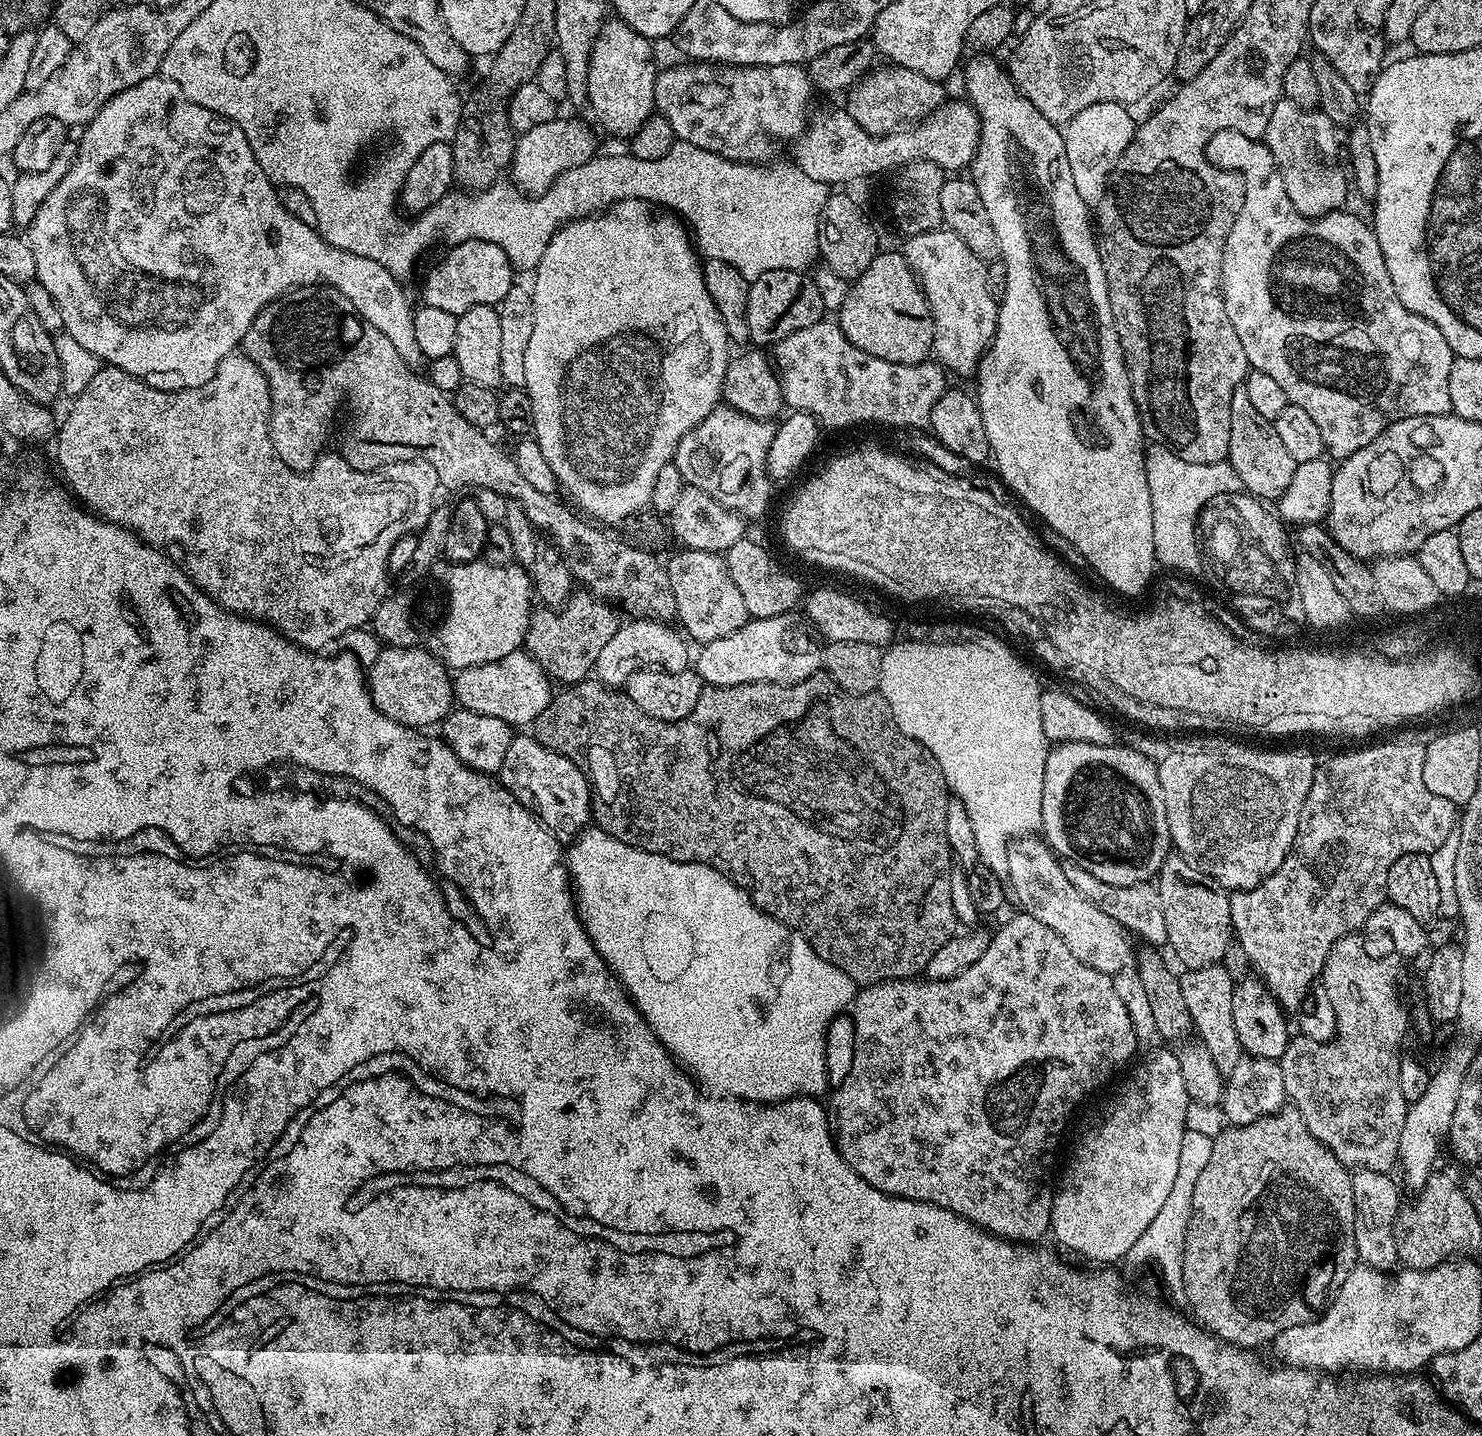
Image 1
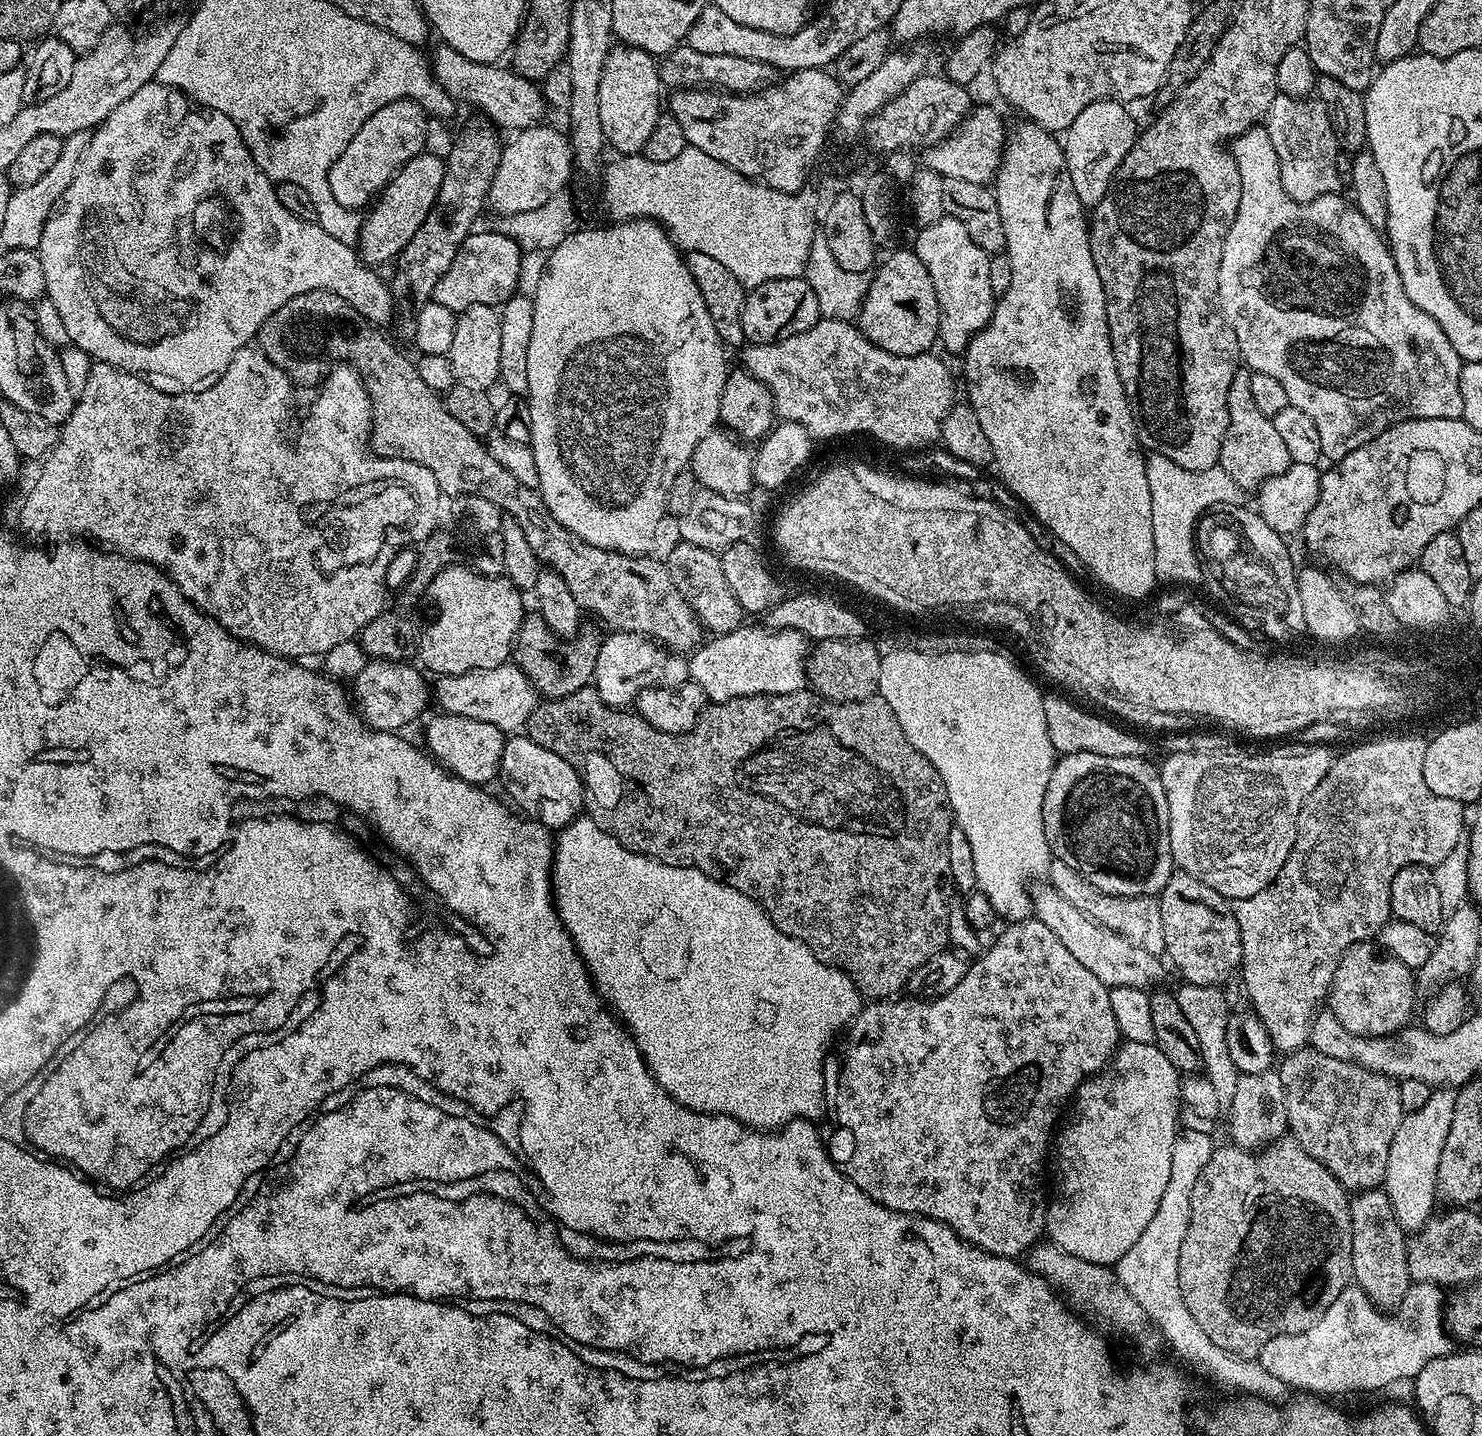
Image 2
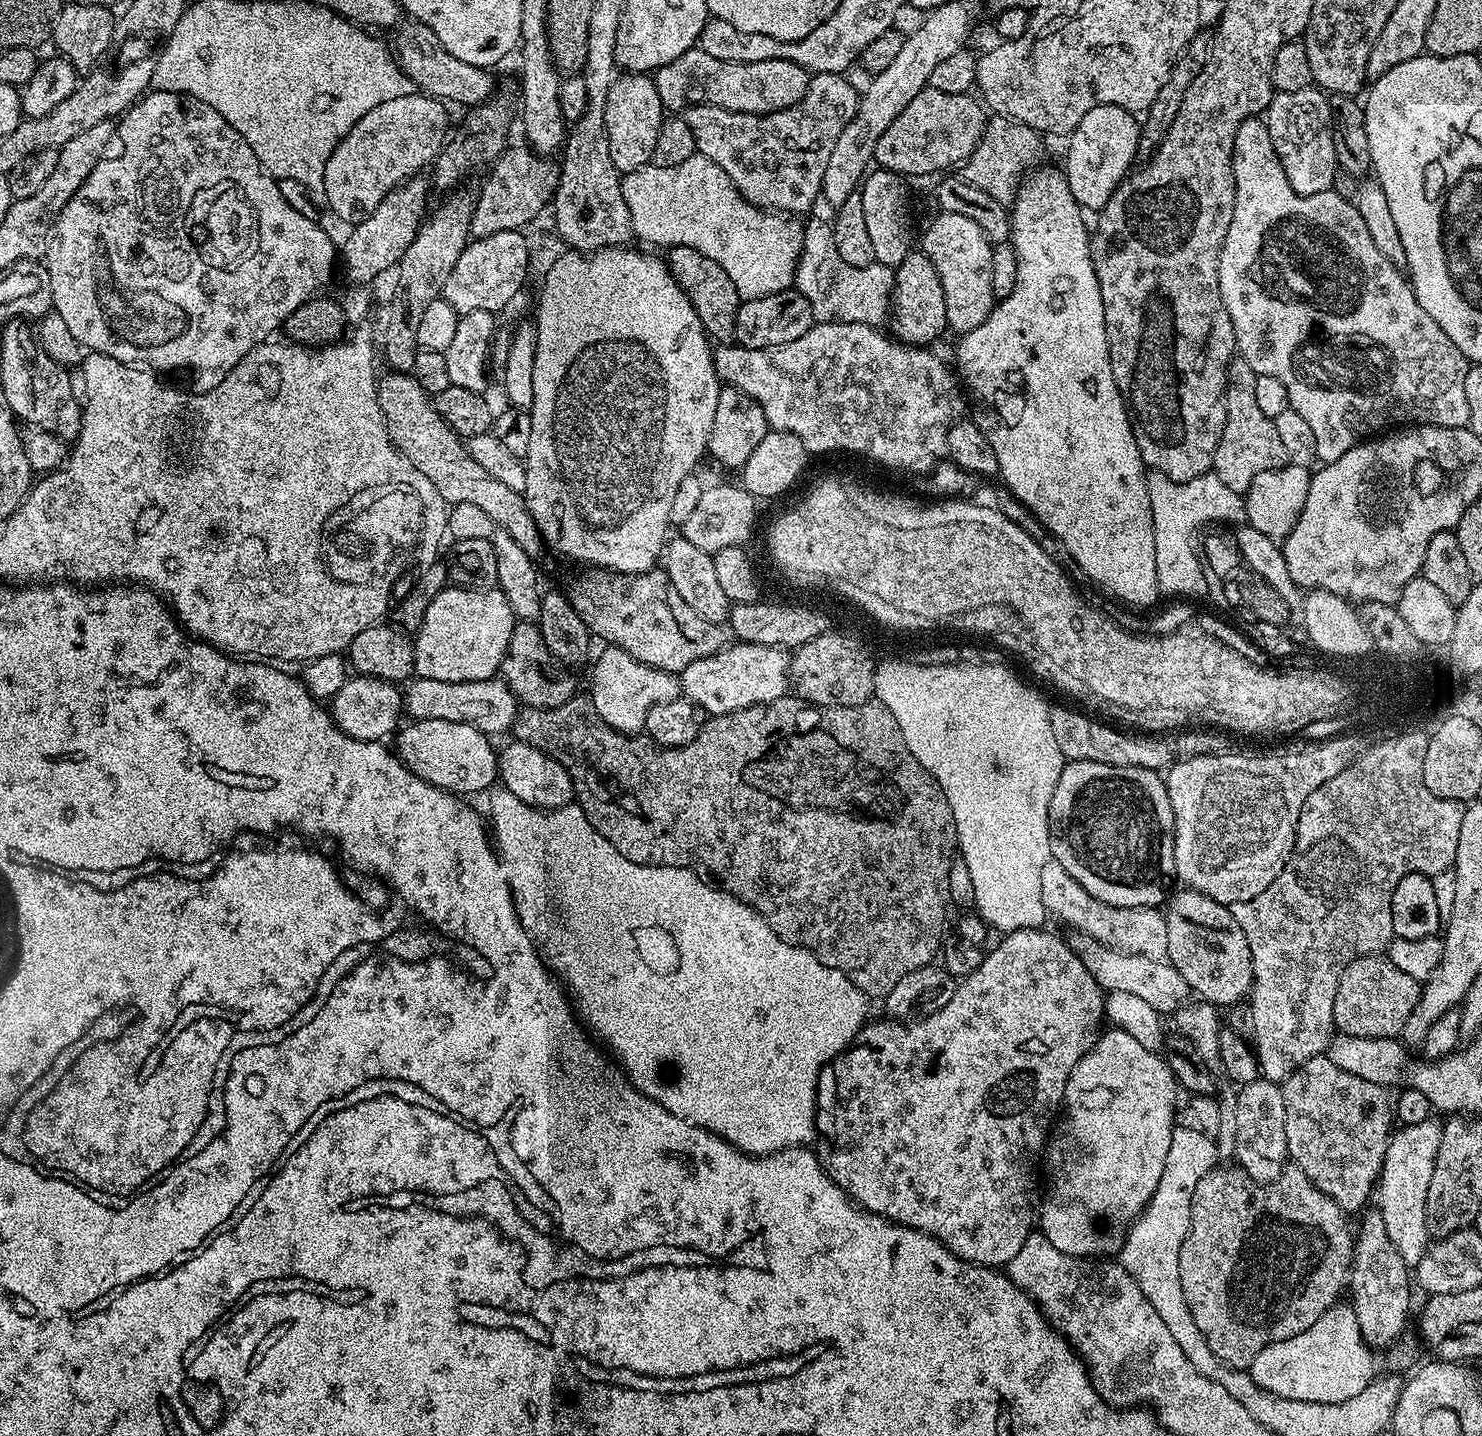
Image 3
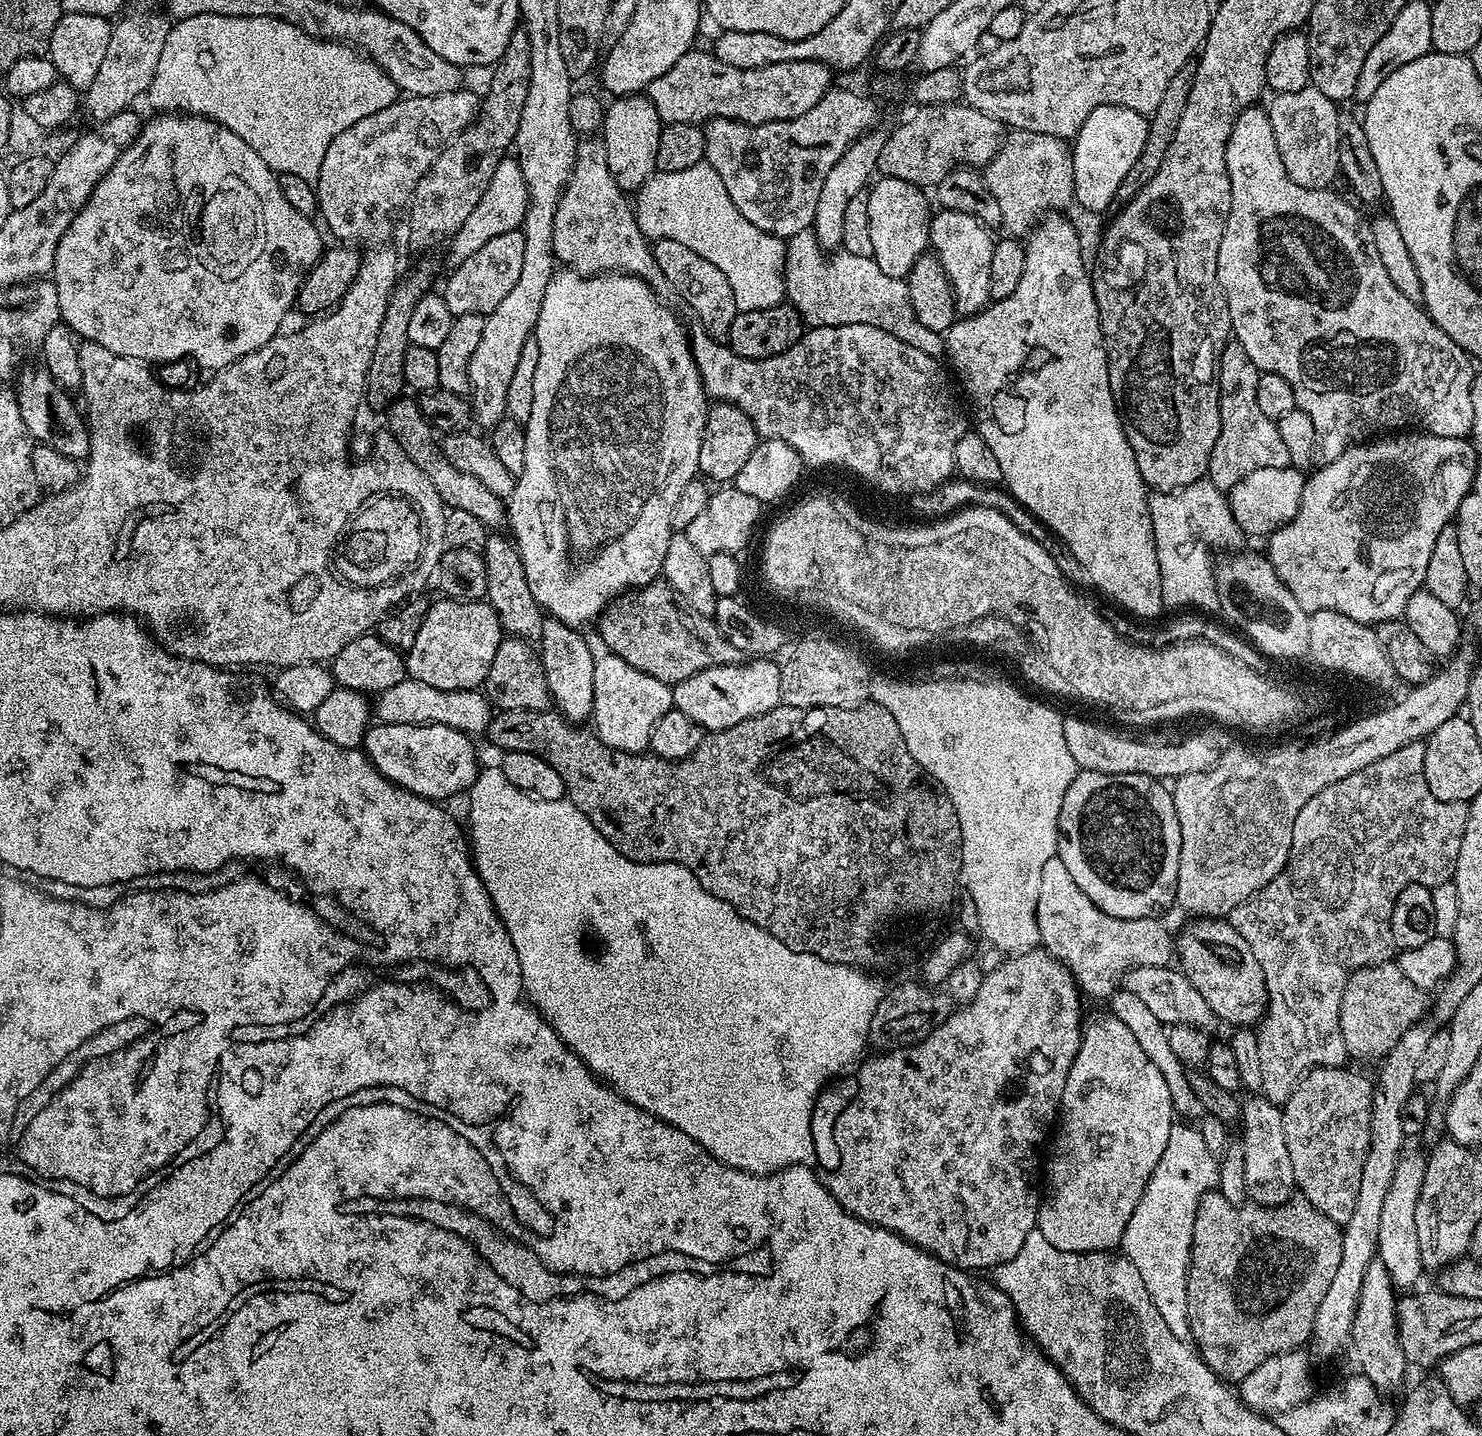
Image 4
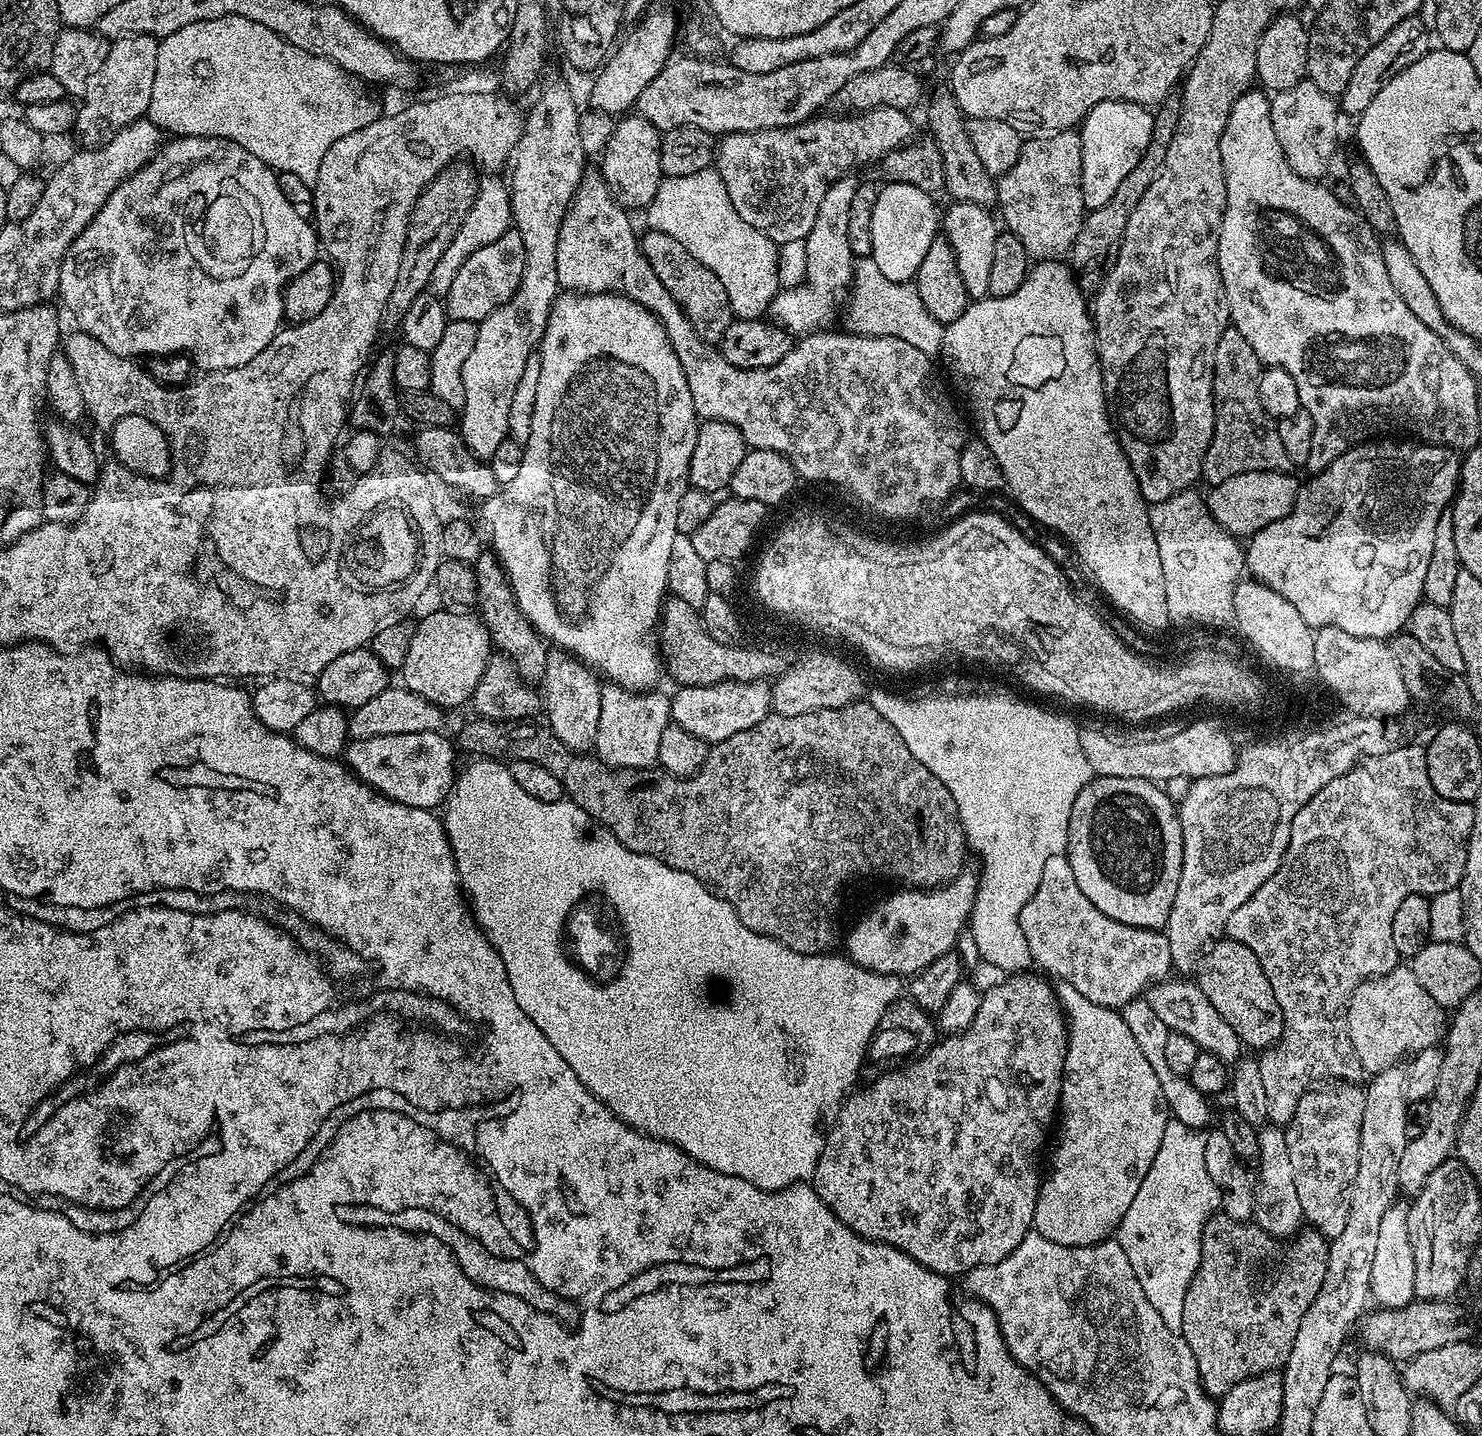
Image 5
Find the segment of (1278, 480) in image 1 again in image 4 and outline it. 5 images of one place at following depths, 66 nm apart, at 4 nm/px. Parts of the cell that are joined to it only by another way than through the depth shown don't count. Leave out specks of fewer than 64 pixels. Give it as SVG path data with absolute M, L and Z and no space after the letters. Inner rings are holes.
M1235 342L1225 344L1216 362L1216 385L1220 388L1220 429L1218 442L1214 442L1214 450L1210 450L1207 480L1214 486L1230 490L1238 482L1246 478L1246 474L1254 474L1254 470L1270 470L1271 468L1287 468L1290 465L1290 454L1282 443L1282 434L1278 434L1276 421L1266 418L1266 413L1258 407L1258 378L1261 372L1250 362L1250 354L1242 350Z

